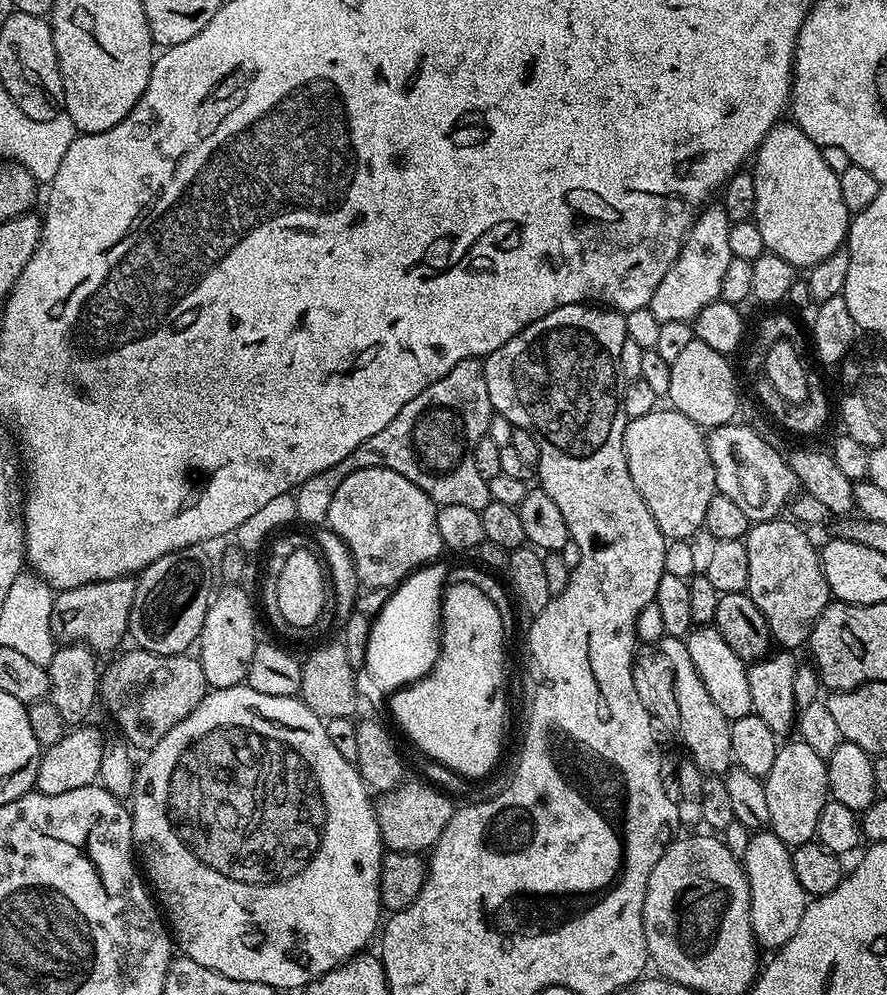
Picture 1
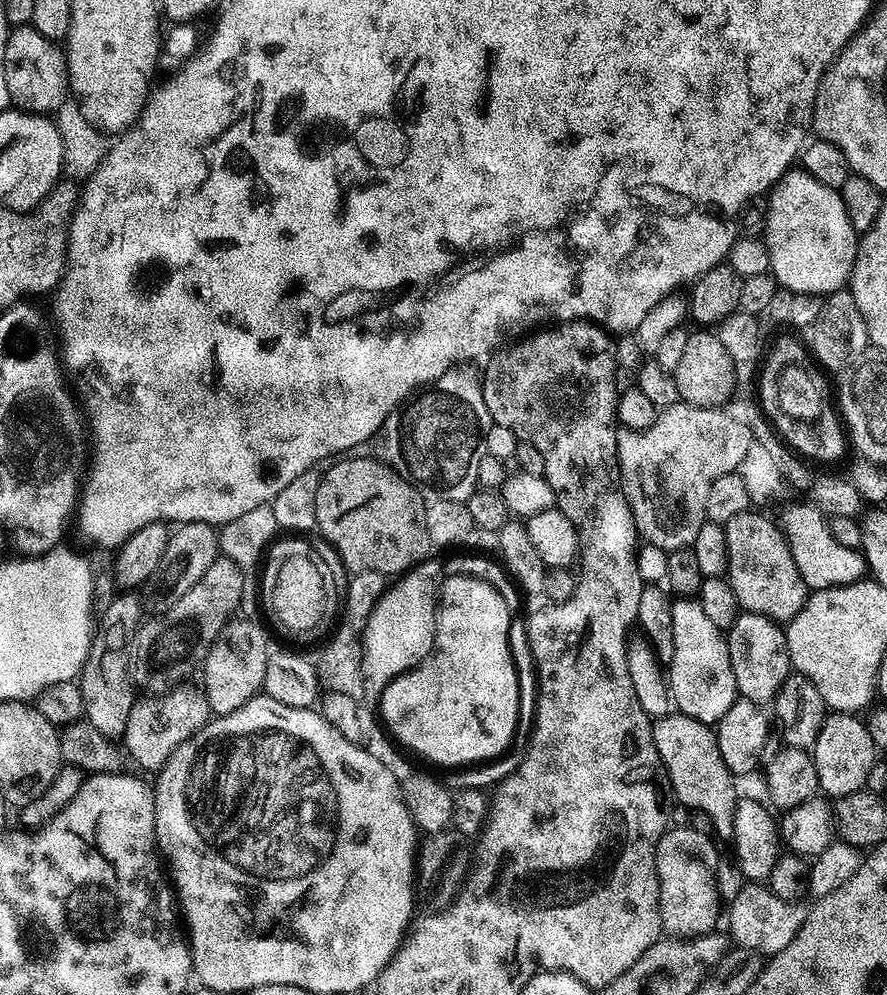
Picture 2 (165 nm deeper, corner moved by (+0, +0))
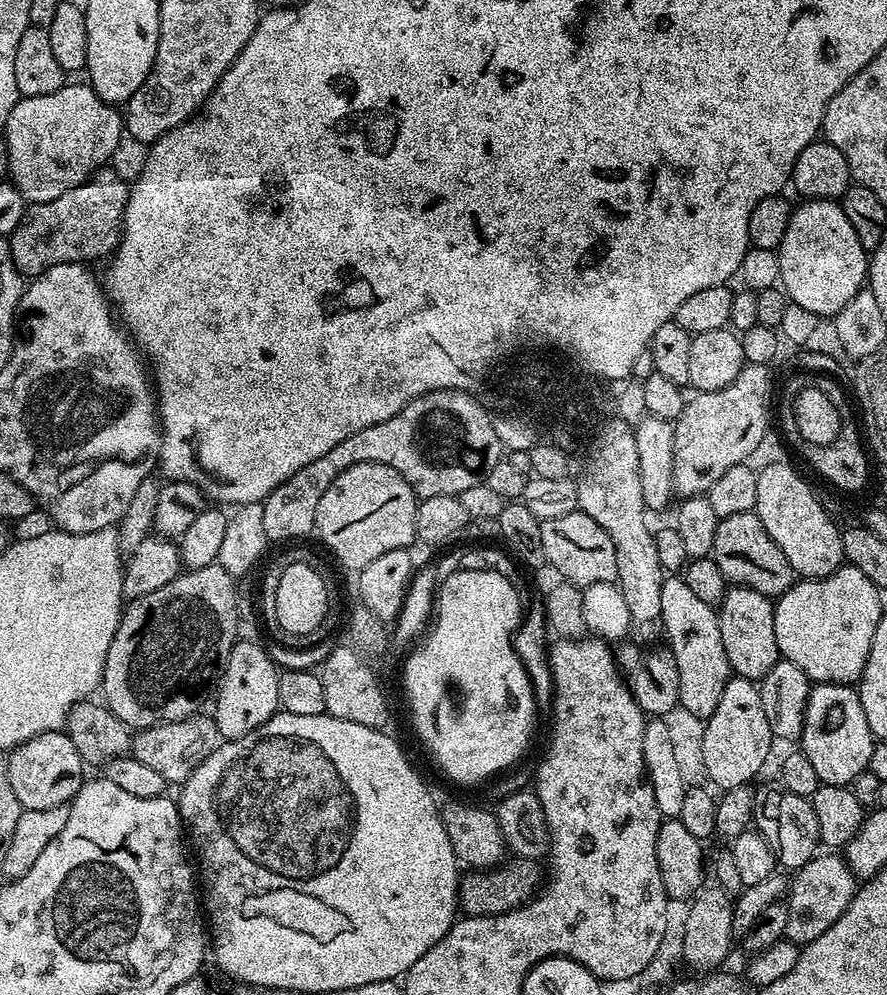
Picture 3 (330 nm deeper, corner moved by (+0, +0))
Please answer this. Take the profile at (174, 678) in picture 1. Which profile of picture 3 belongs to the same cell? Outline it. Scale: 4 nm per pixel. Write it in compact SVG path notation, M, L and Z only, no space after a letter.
M197 714L188 720L169 724L155 724L139 729L132 737L130 754L138 762L150 766L169 784L183 785L194 774L200 763L222 743L222 737L215 719L211 715Z

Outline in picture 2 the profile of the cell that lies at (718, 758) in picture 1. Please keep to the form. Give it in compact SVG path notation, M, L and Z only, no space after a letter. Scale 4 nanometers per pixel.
M673 711L667 716L659 717L653 723L652 733L658 746L660 760L664 763L670 792L672 788L673 794L681 800L679 803L685 809L705 812L713 822L713 831L717 837L731 837L738 799L738 780L722 760L722 750L718 748L715 731L707 724Z

